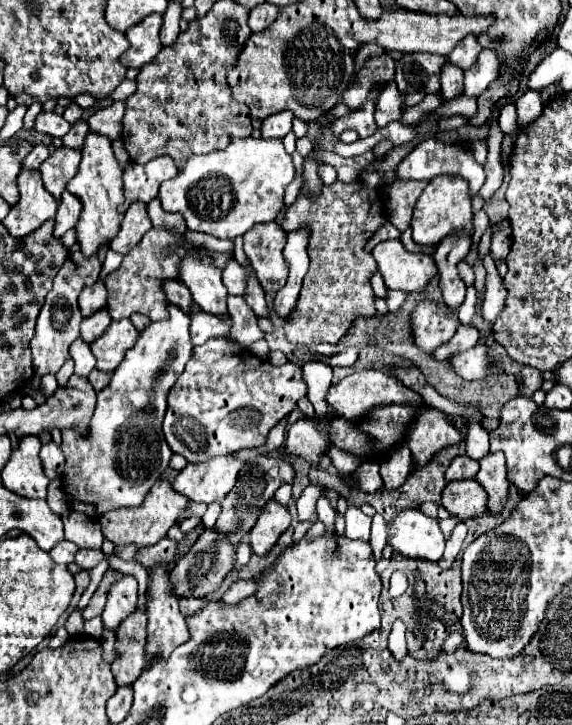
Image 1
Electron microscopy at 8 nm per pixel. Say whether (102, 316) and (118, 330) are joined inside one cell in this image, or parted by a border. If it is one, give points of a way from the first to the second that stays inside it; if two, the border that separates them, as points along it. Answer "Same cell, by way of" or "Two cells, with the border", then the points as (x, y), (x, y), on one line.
Two cells, with the border (90, 346), (93, 341), (96, 341), (105, 333), (112, 320)

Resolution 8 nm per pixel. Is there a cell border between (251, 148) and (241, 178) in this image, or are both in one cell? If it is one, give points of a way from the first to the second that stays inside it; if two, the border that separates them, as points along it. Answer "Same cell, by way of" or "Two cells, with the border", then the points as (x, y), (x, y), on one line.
Same cell, by way of (247, 163)

